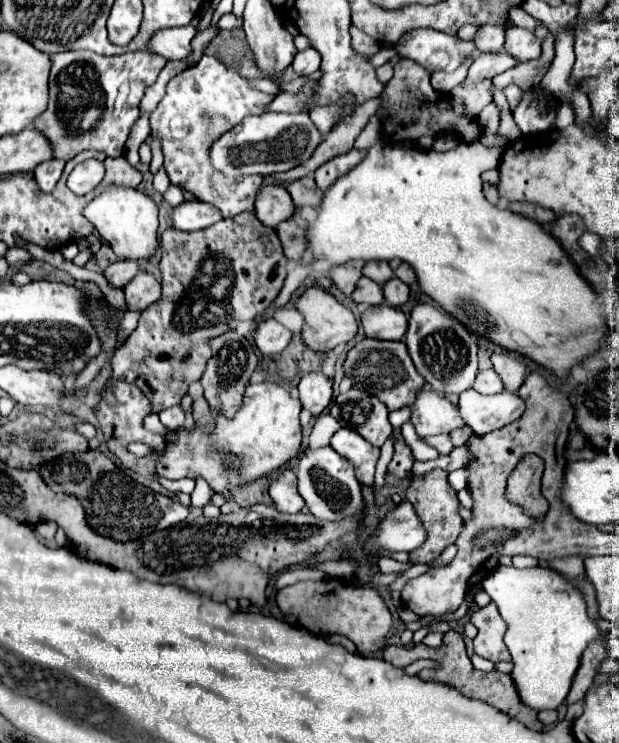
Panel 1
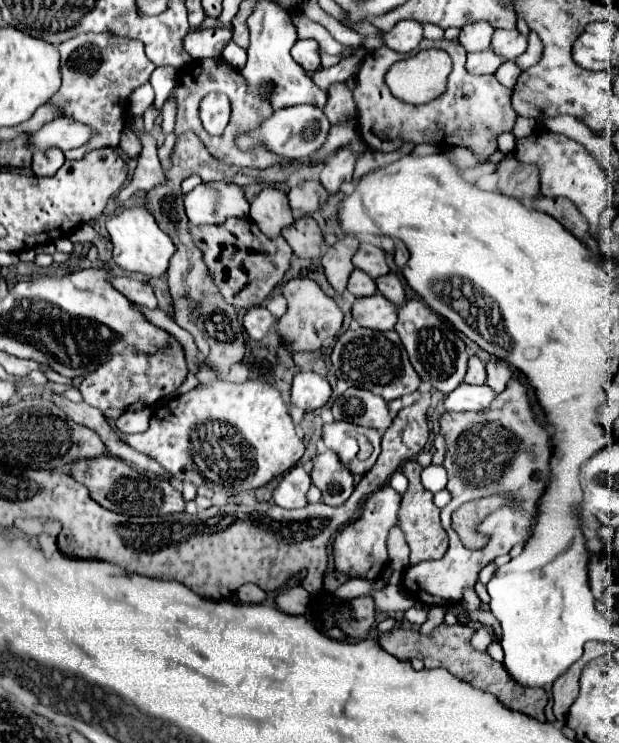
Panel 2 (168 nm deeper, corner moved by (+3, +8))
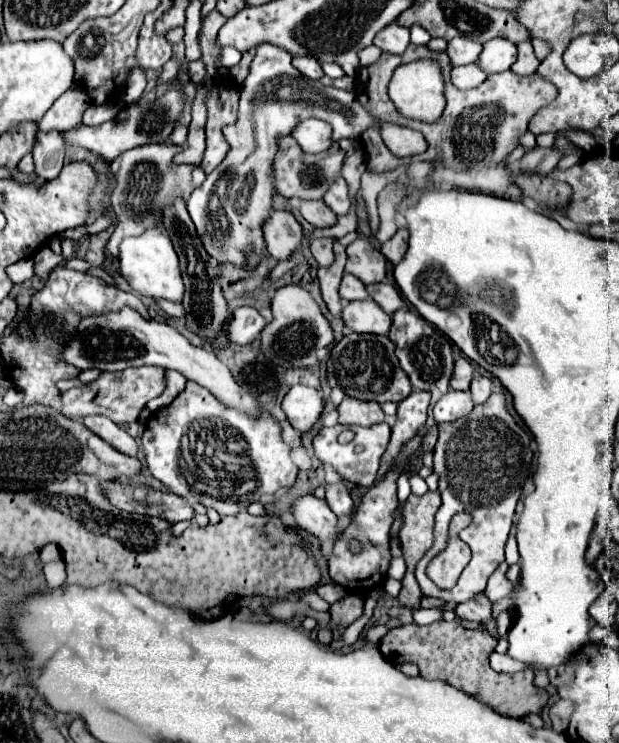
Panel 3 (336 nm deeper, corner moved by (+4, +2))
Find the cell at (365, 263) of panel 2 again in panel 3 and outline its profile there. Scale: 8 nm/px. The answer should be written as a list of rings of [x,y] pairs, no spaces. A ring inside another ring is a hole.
[[[358,237],[346,247],[346,253],[346,273],[356,275],[364,285],[380,283],[386,277],[386,259],[366,237]]]

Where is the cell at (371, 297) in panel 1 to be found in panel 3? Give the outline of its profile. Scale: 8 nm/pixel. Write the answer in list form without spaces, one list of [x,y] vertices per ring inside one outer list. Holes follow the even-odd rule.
[[[346,273],[344,279],[342,279],[342,285],[340,285],[340,297],[346,299],[346,301],[368,299],[368,291],[366,291],[366,285],[360,279]]]

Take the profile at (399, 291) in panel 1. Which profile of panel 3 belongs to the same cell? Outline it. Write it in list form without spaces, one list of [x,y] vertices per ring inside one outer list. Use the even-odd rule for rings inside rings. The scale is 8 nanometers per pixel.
[[[374,283],[374,285],[368,285],[366,291],[370,293],[370,297],[378,305],[382,305],[382,309],[388,315],[392,315],[392,313],[396,313],[398,309],[404,307],[404,299],[402,299],[400,291],[394,285],[390,285],[390,283]]]

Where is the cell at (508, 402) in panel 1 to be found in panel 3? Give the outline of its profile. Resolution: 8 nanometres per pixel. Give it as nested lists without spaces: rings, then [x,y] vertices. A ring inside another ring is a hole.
[[[448,391],[436,405],[434,405],[434,419],[436,423],[456,421],[460,417],[466,417],[474,409],[474,401],[470,399],[470,393],[462,391]]]

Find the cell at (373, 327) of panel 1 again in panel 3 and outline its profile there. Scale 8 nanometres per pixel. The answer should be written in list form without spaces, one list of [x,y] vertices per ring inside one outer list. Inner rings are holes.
[[[374,299],[346,303],[342,319],[354,333],[388,333],[392,325],[392,317]]]

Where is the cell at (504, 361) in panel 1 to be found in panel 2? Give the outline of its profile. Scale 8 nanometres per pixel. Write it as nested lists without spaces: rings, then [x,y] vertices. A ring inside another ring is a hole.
[[[493,359],[487,363],[487,385],[495,391],[495,393],[501,393],[507,385],[507,381],[511,379],[511,371],[509,371],[509,365],[505,361],[499,361],[499,359]]]

